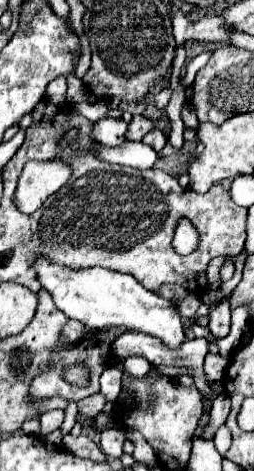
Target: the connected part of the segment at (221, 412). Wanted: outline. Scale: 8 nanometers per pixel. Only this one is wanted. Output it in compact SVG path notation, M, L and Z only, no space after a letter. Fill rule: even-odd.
M225 392L215 398L210 411L209 425L205 428L205 437L207 437L207 439L214 439L218 428L225 423L230 408L231 399Z

